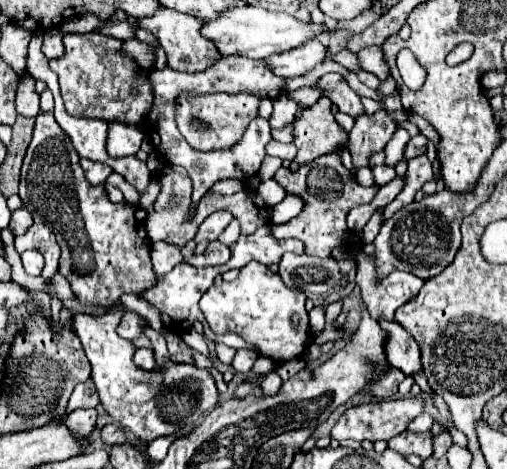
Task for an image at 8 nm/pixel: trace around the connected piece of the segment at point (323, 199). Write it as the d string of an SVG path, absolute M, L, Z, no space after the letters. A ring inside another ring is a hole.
M338 154L320 156L320 158L312 160L310 164L300 166L296 172L290 172L288 168L282 166L274 174L274 180L278 184L282 184L288 192L302 196L306 200L306 206L304 206L300 216L292 218L286 224L270 224L272 234L276 238L298 238L298 240L302 240L304 242L304 252L310 254L310 256L318 256L318 258L328 258L330 252L336 246L340 246L340 238L346 232L348 210L354 208L354 206L372 202L372 198L378 192L378 186L372 186L372 188L360 186L356 182L354 174L348 168L344 168Z

